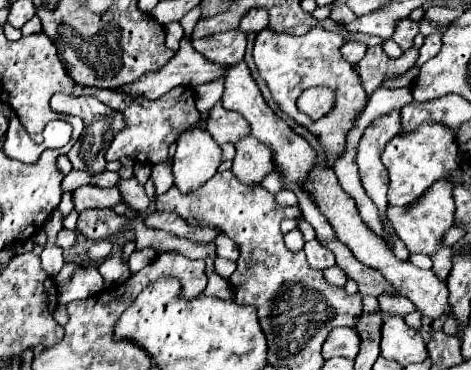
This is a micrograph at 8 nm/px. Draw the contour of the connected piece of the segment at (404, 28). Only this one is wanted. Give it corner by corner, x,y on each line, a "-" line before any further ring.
403,19
399,25
397,25
397,29
395,29
395,33
393,33
393,41
403,49
403,51
407,51
409,47
413,47
413,39
415,39
415,35
419,33
419,25
415,23
415,21
411,21
411,19

